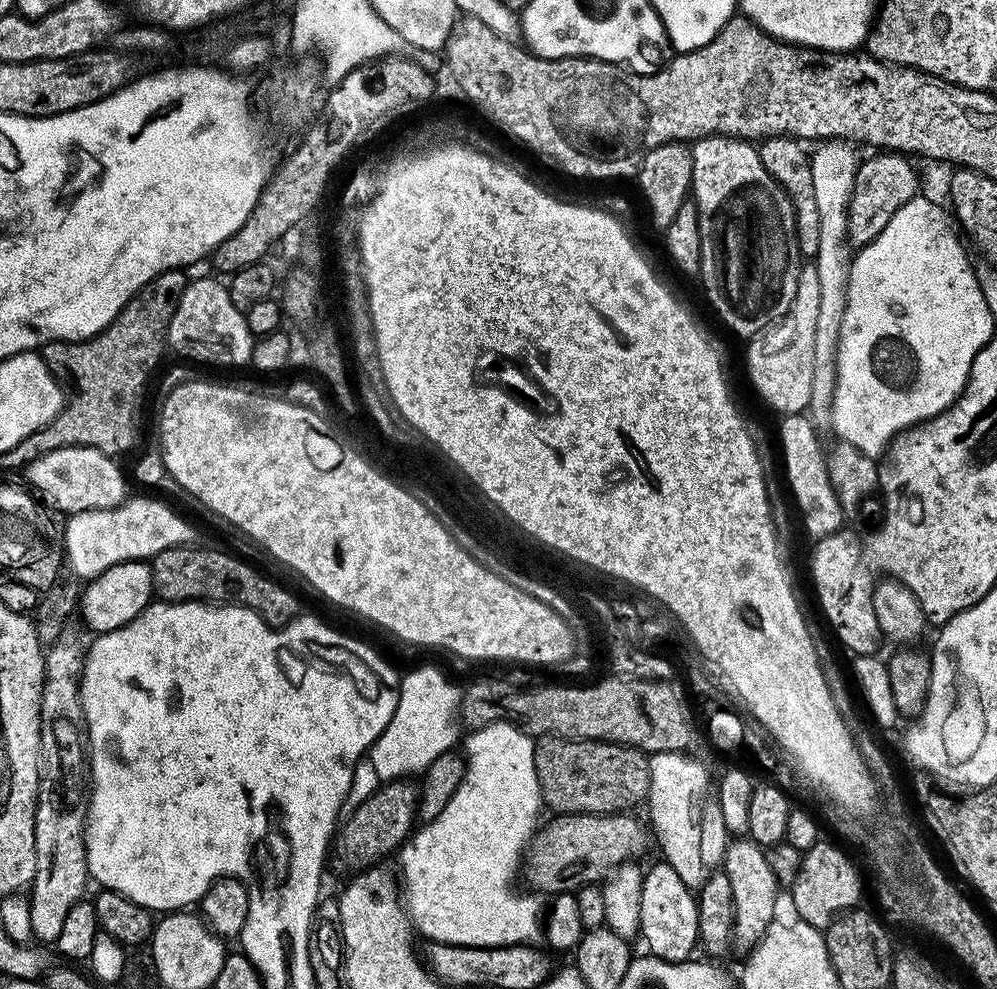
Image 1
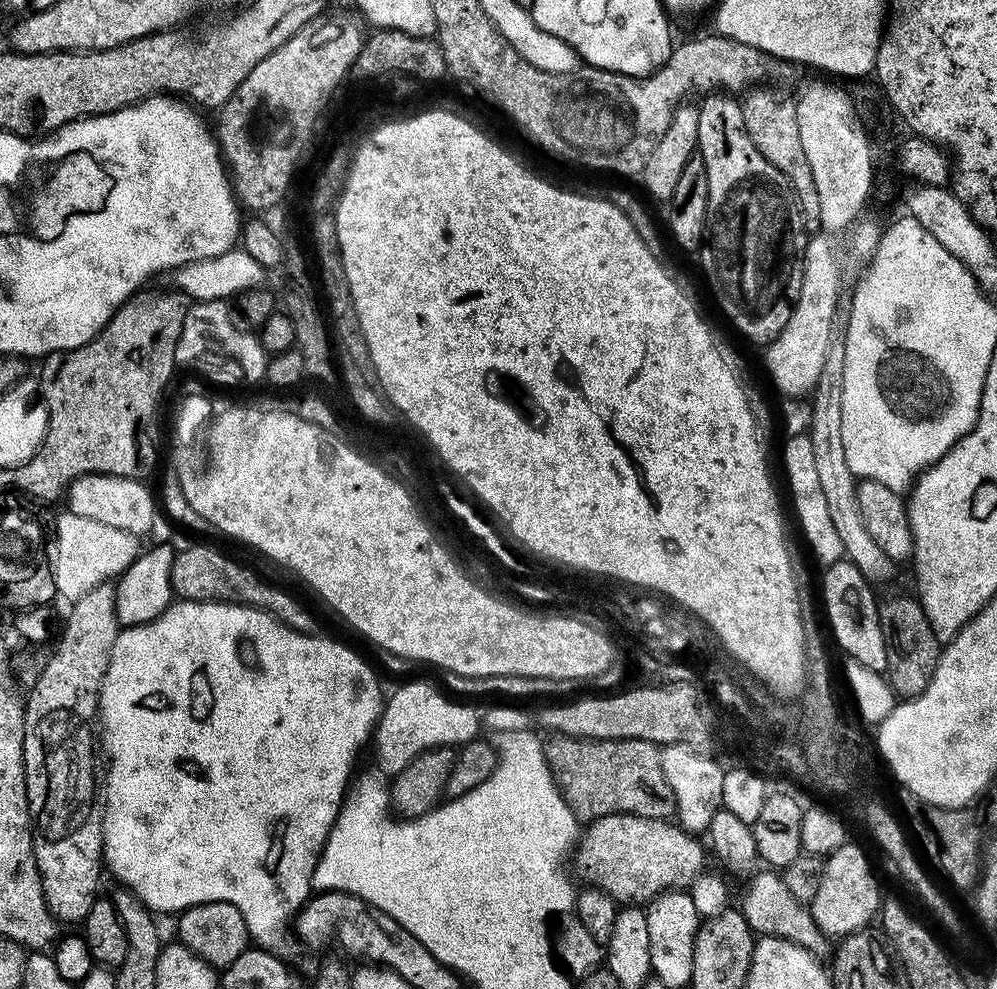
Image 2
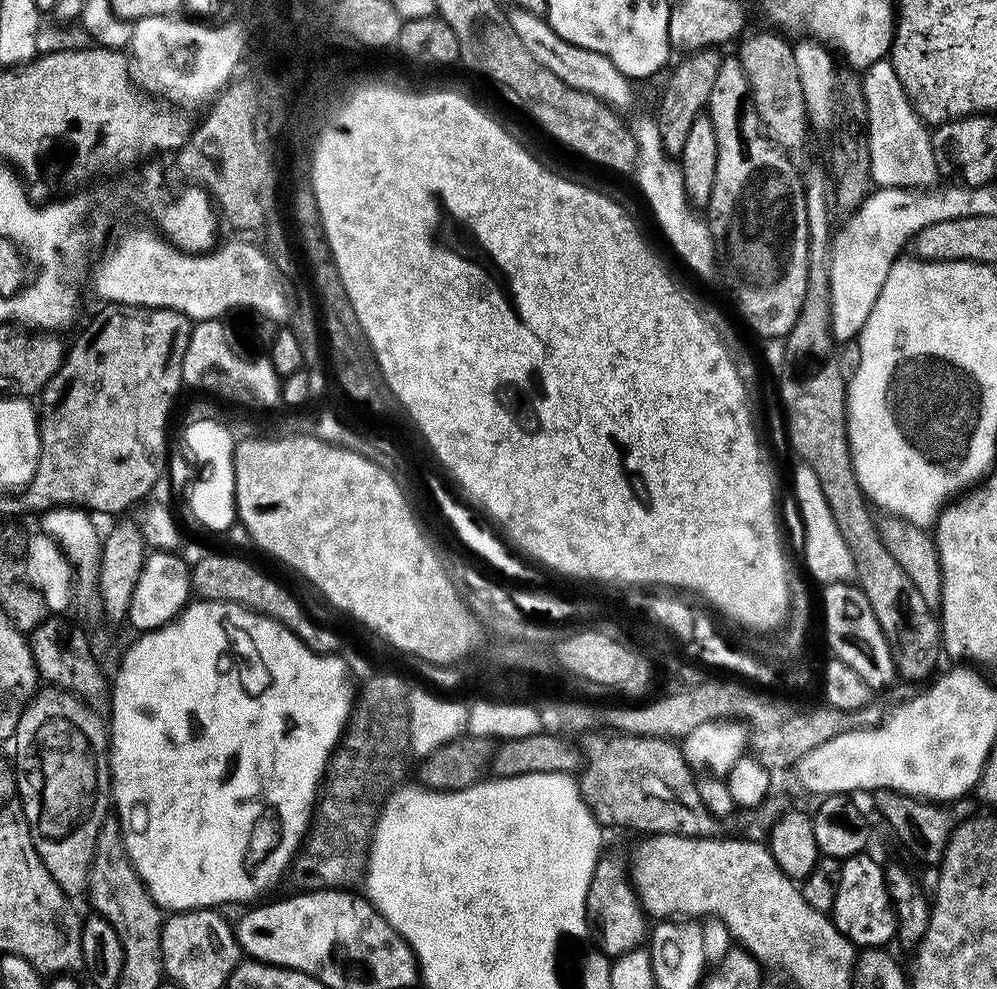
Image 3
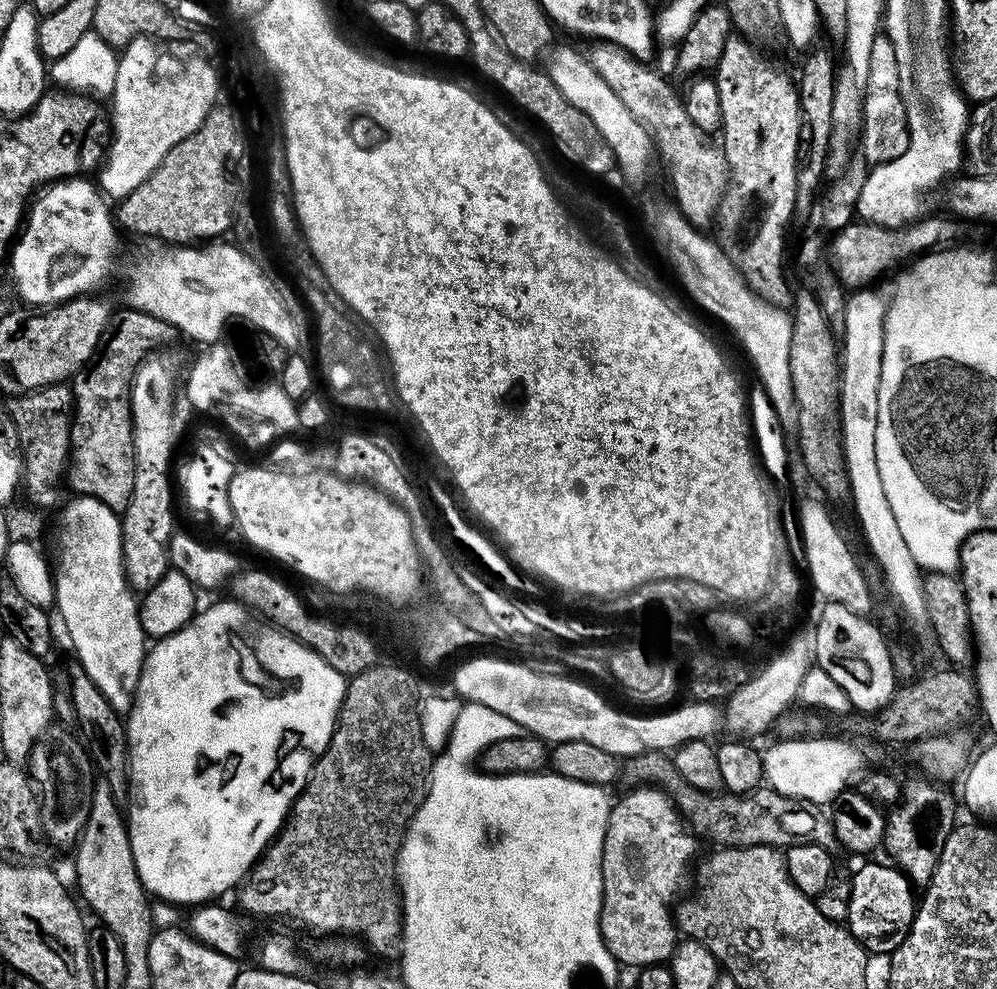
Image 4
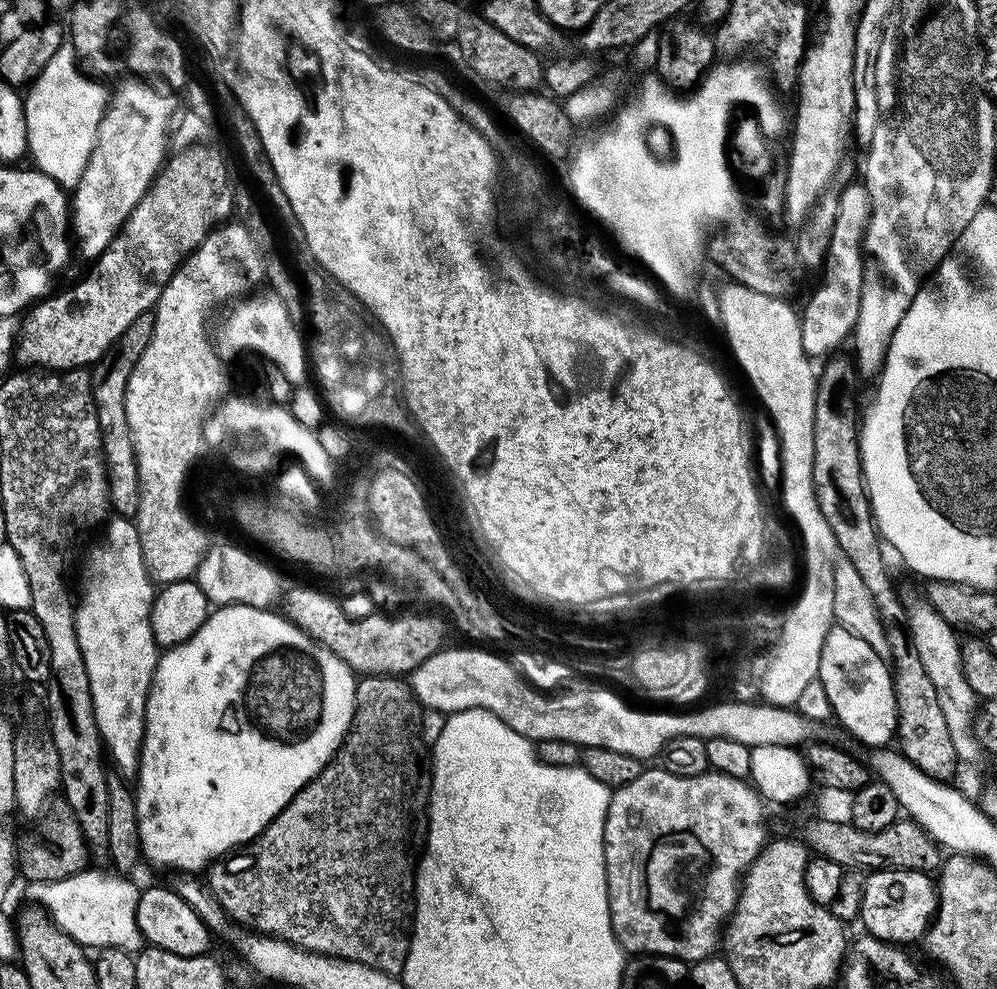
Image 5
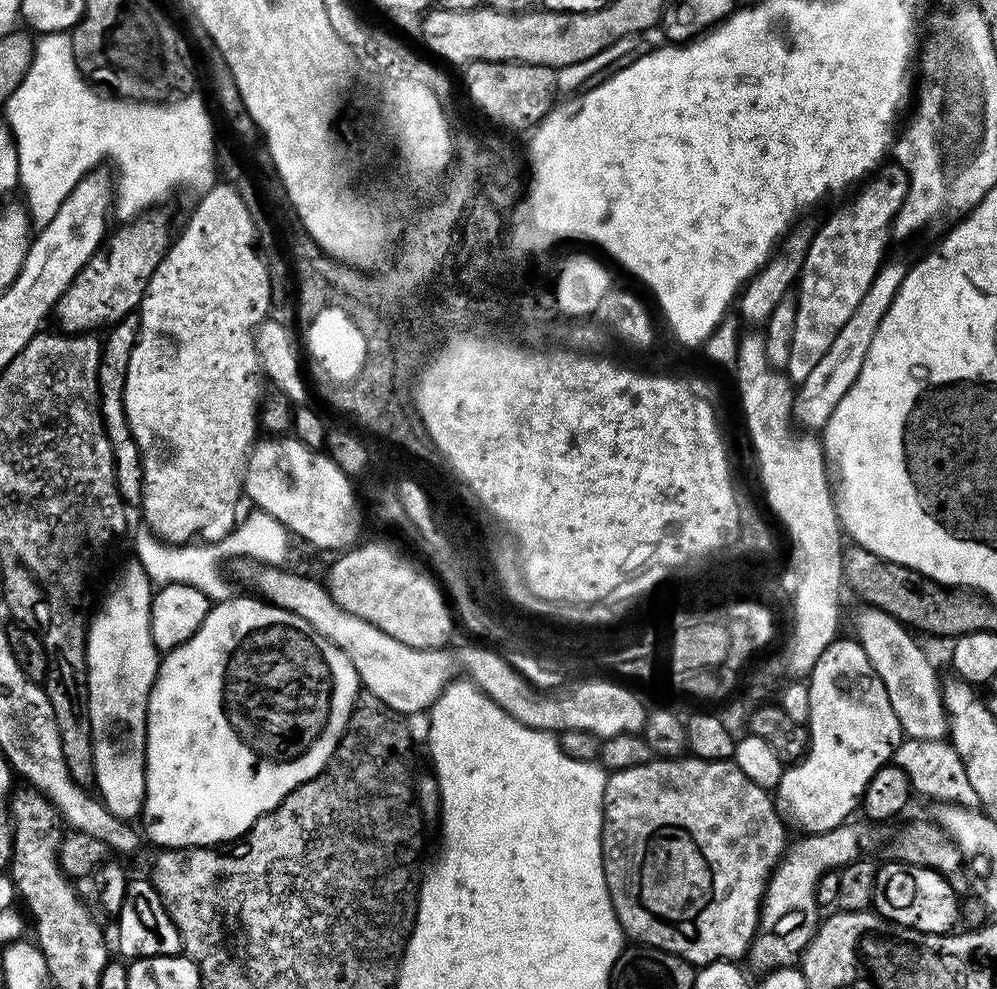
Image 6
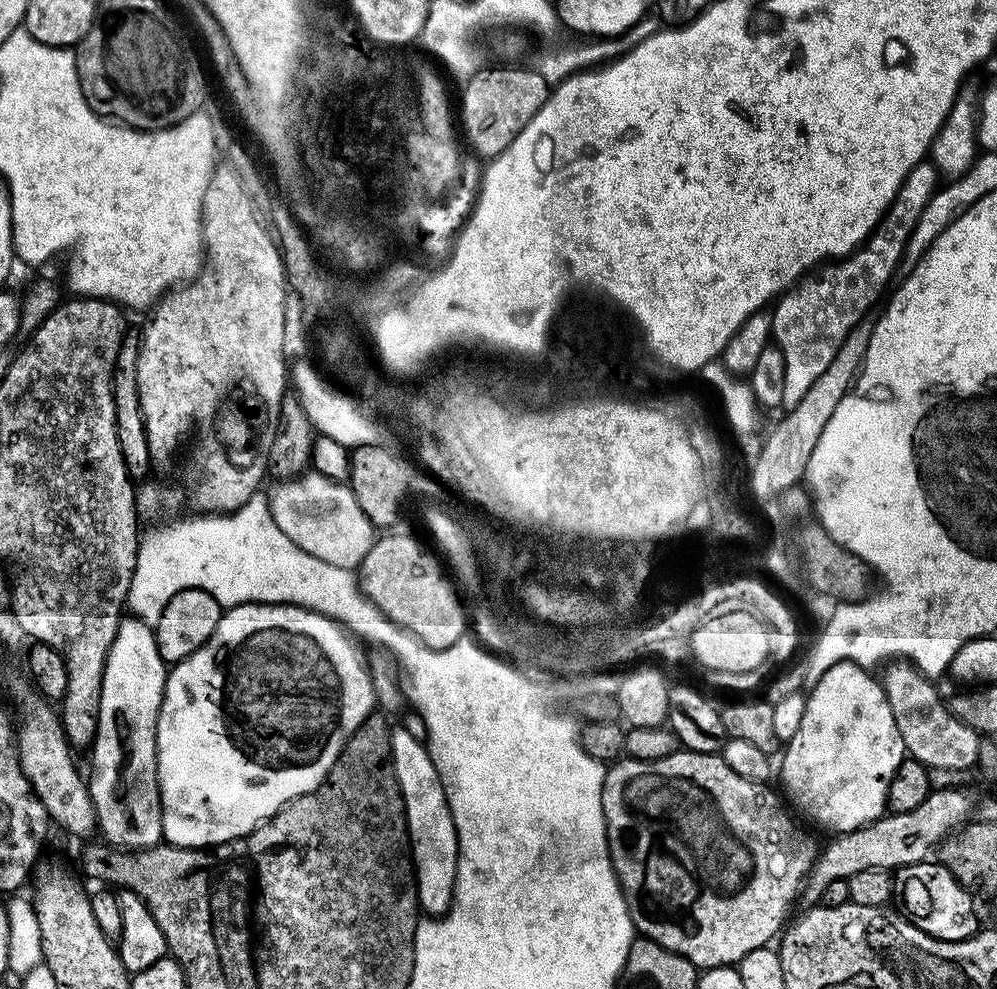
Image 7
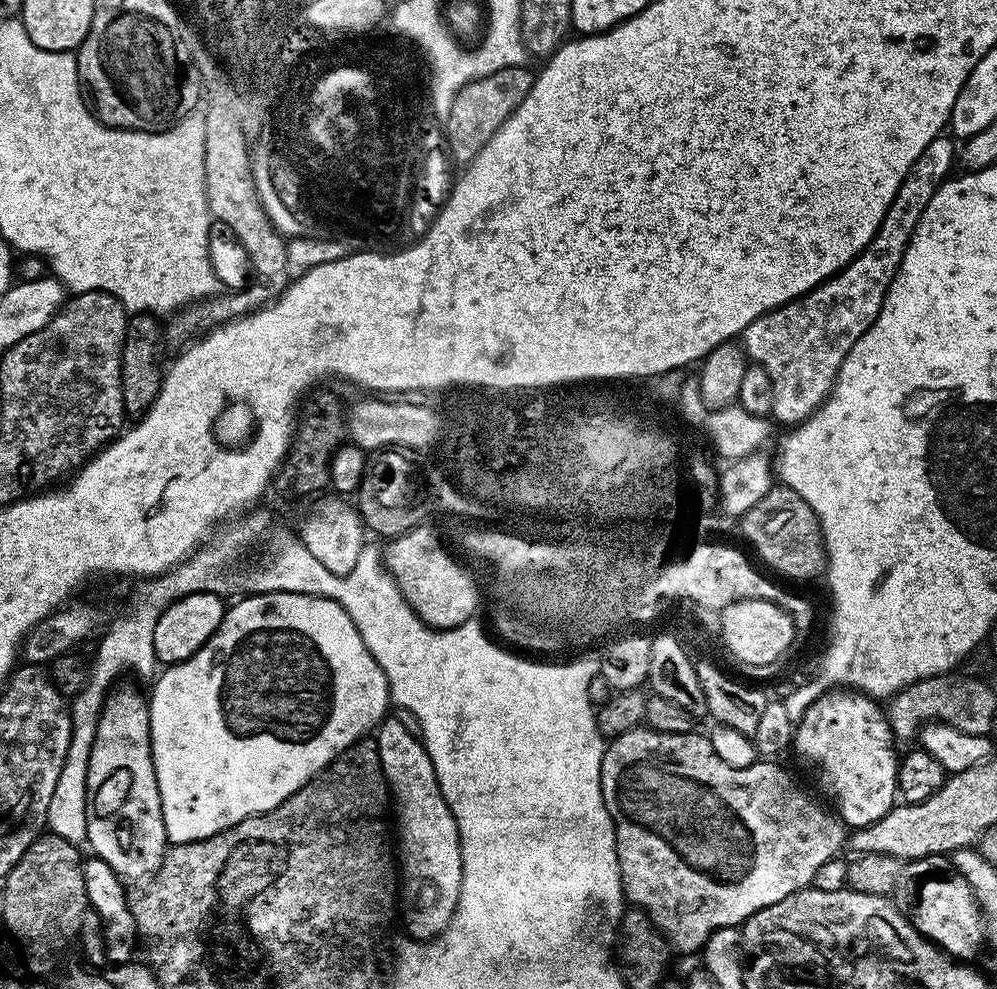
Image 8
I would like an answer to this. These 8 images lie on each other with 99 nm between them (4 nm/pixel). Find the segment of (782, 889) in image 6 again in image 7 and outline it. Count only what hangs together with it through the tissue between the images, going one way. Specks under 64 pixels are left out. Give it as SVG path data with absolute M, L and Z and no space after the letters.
M937 788L929 792L922 806L914 810L885 814L872 824L862 826L853 832L837 835L824 848L824 853L815 857L810 875L802 888L805 905L812 906L823 897L826 886L835 880L847 880L858 874L863 868L887 868L895 870L905 864L919 864L933 855L934 849L946 836L952 835L957 828L969 823L974 812L974 800L971 800L964 788Z

